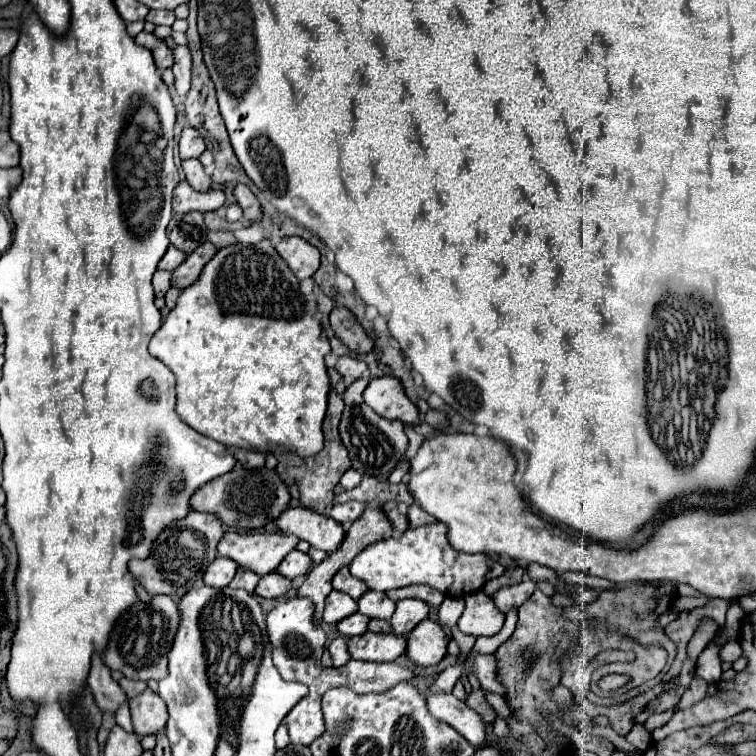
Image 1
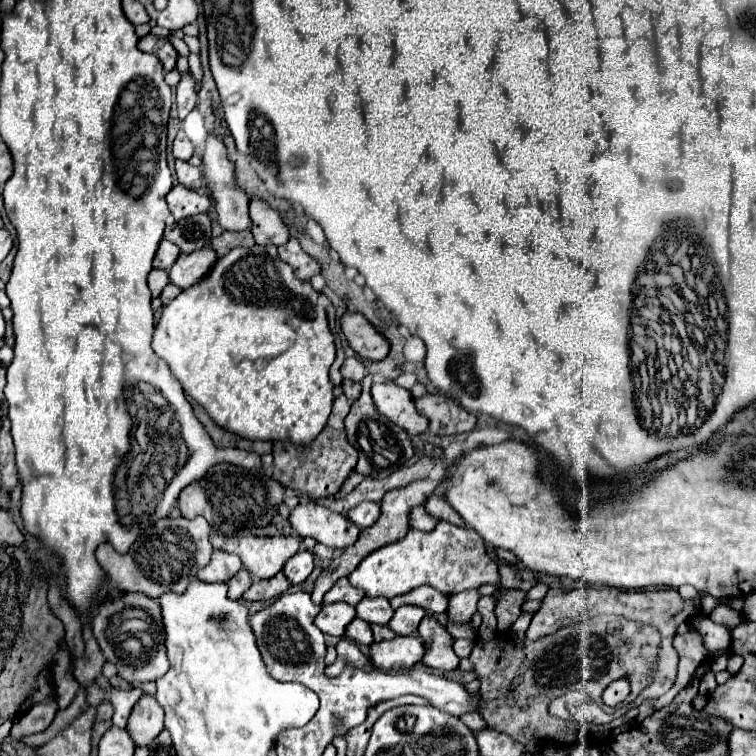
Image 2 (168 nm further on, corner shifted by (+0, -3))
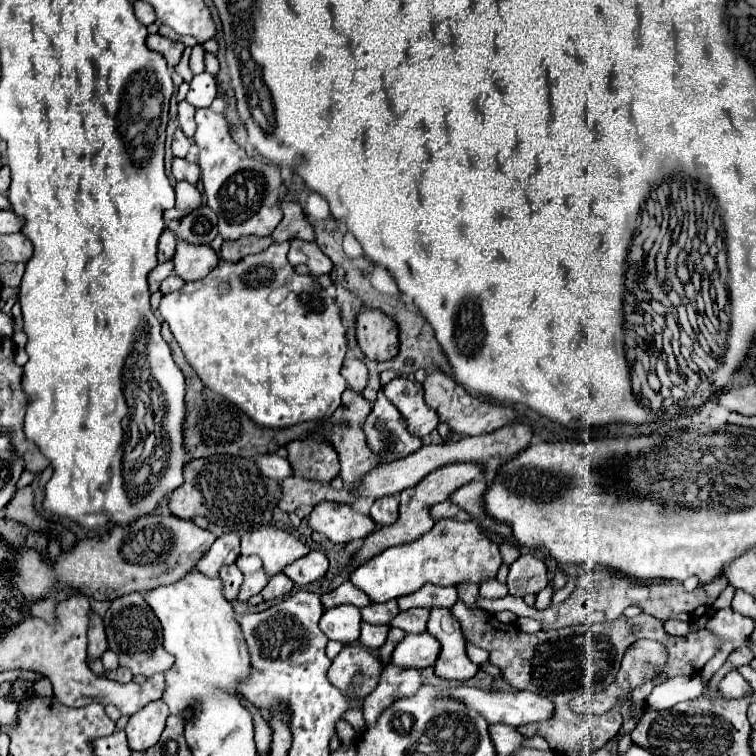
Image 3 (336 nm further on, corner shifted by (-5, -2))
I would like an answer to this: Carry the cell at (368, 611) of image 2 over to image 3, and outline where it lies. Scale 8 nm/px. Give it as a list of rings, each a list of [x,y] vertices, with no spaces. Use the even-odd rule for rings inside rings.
[[[391,599],[387,603],[371,603],[367,607],[361,609],[361,619],[367,621],[367,623],[391,623],[391,619],[399,613],[399,607],[397,607],[397,601]]]

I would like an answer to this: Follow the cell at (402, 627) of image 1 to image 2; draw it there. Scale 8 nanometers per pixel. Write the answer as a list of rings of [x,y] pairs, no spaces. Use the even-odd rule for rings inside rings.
[[[400,606],[394,612],[388,626],[400,636],[410,636],[410,634],[416,632],[416,628],[418,628],[418,624],[422,622],[424,616],[426,616],[426,610],[422,610],[418,606]]]

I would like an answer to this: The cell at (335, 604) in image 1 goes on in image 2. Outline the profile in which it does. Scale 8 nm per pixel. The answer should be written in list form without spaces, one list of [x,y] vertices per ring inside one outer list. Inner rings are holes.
[[[332,602],[324,604],[320,614],[316,616],[316,626],[330,636],[342,636],[348,622],[352,622],[356,616],[354,608],[346,602]]]

